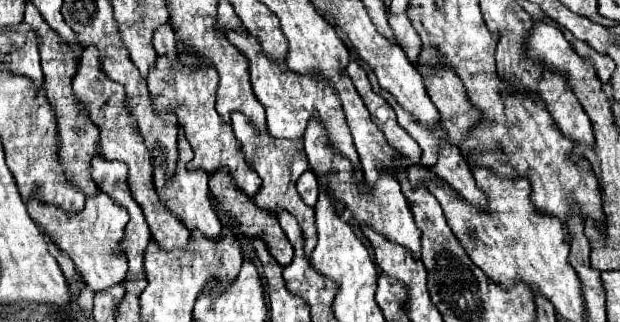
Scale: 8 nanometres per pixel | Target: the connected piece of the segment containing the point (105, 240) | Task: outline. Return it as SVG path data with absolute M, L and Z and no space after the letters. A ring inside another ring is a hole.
M97 193L95 197L85 199L85 207L81 213L67 213L57 205L49 205L39 201L35 195L27 201L27 211L37 221L47 235L73 259L77 273L85 279L93 291L109 289L125 279L127 273L127 259L123 255L115 255L113 251L119 249L125 225L129 221L127 211L115 203L107 193Z

